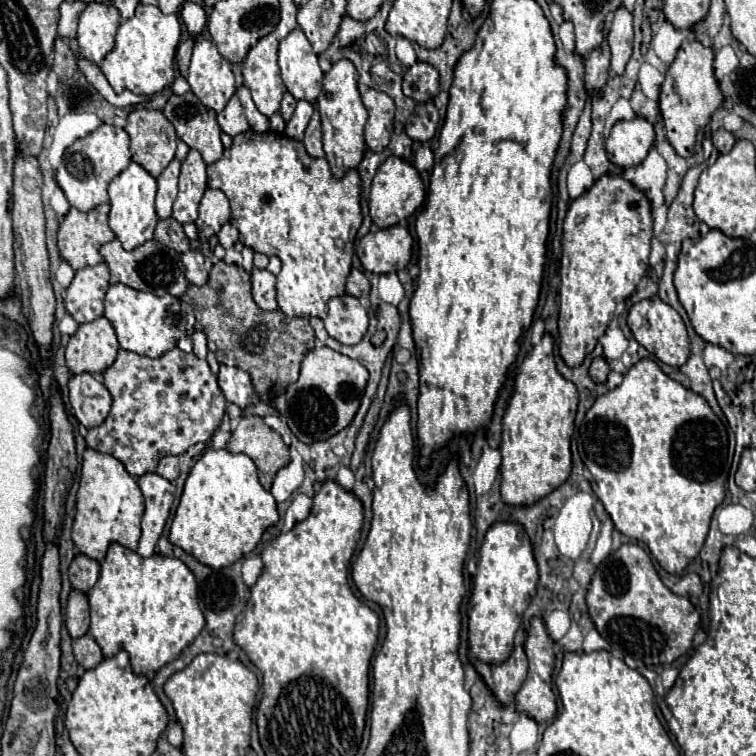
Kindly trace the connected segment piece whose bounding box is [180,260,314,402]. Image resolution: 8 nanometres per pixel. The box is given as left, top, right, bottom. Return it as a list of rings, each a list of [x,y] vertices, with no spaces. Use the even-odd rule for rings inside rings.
[[[216,262],[204,286],[190,284],[180,296],[192,304],[196,314],[196,330],[206,332],[208,348],[220,364],[232,364],[250,374],[260,402],[272,402],[296,382],[300,360],[314,348],[314,330],[308,318],[290,318],[280,310],[262,310],[252,298],[250,276],[236,264]]]

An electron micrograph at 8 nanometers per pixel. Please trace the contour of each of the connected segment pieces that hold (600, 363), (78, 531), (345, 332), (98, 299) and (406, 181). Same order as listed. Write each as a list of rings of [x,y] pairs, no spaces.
[[[594,358],[592,366],[590,366],[590,376],[594,382],[606,382],[606,376],[610,372],[610,366],[606,362],[606,358]]]
[[[86,448],[82,458],[80,488],[76,494],[76,510],[78,512],[72,526],[72,540],[82,554],[102,562],[110,542],[118,542],[130,550],[138,546],[140,520],[144,514],[144,496],[136,480],[114,456]]]
[[[342,294],[328,302],[326,330],[342,344],[358,344],[368,330],[368,310],[350,294]]]
[[[102,262],[76,272],[72,284],[66,290],[66,310],[76,322],[92,322],[104,314],[104,294],[108,290],[110,272]]]
[[[388,156],[388,160],[378,168],[372,180],[368,204],[374,224],[380,228],[390,228],[392,224],[398,224],[400,220],[414,214],[422,202],[424,202],[424,184],[420,180],[418,170],[408,160],[400,160],[398,156]]]

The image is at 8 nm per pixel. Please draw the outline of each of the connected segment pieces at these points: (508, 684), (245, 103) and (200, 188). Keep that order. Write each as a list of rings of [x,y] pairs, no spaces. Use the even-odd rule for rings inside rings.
[[[514,646],[512,654],[500,662],[492,664],[492,680],[494,680],[494,692],[502,704],[510,704],[520,690],[524,678],[528,672],[528,660],[522,646]]]
[[[240,86],[240,88],[236,90],[236,96],[238,96],[240,102],[242,102],[242,108],[244,108],[244,114],[246,114],[246,118],[248,118],[250,128],[252,128],[254,132],[268,132],[268,130],[270,130],[270,120],[268,120],[262,112],[258,112],[258,108],[254,106],[252,96],[250,96],[250,90],[248,90],[246,86]]]
[[[190,150],[188,158],[182,162],[178,196],[174,200],[172,216],[182,224],[194,222],[198,216],[198,204],[200,204],[206,188],[208,188],[206,164],[204,164],[200,152]]]

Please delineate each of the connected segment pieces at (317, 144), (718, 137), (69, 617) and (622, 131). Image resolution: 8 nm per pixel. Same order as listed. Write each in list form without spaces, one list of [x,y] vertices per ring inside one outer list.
[[[318,110],[312,114],[310,122],[308,122],[308,128],[304,132],[304,146],[306,146],[306,152],[314,158],[324,158],[324,150],[322,150],[322,126],[320,126],[320,114]]]
[[[720,128],[720,130],[716,130],[716,132],[712,134],[712,142],[714,142],[714,146],[716,146],[722,154],[726,154],[726,152],[730,152],[730,150],[732,150],[732,146],[734,146],[736,138],[734,138],[734,134],[732,134],[732,132],[728,132],[728,130]]]
[[[72,590],[66,604],[66,628],[72,638],[80,638],[88,632],[88,626],[90,626],[88,598],[80,590]]]
[[[636,116],[634,120],[620,120],[612,126],[610,136],[606,138],[606,152],[616,166],[628,168],[640,164],[640,160],[644,160],[652,144],[654,144],[652,124],[644,116]]]

